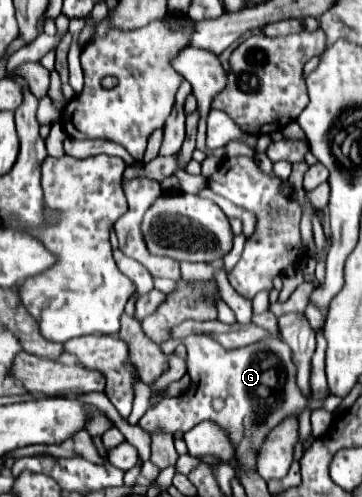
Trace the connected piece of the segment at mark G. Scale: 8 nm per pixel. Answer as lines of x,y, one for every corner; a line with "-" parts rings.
272,312
254,314
252,322
266,328
270,338
252,346
226,350
206,334
188,336
184,344
188,348
188,374
192,378
190,388
178,398
166,398
158,406
150,406
138,422
140,428
148,434
176,434
188,432
190,426
204,420
216,422
226,432
234,448
232,462
236,462
242,470
256,472
258,450
272,428
290,416
300,416
308,408
310,400
300,386
296,386
296,364
288,344
278,338
276,316

